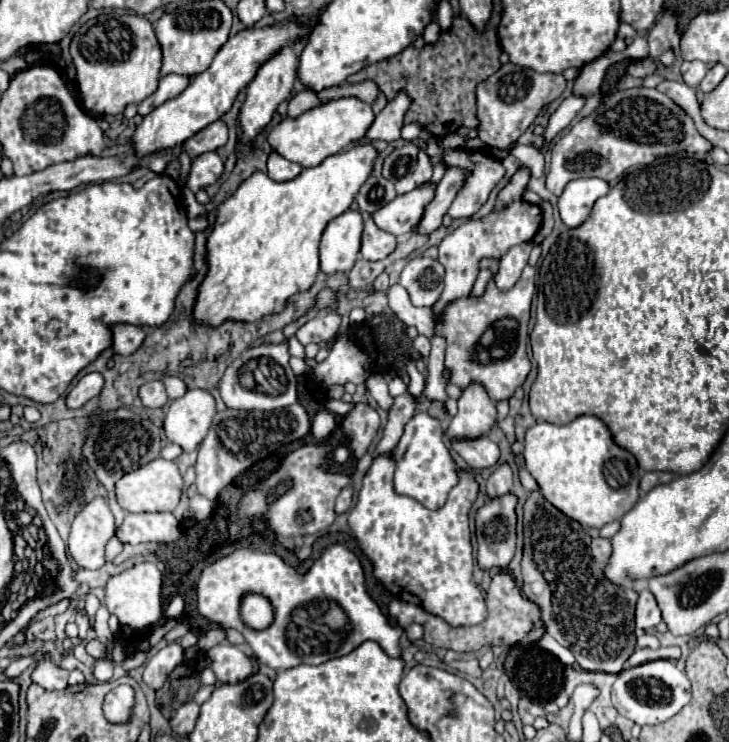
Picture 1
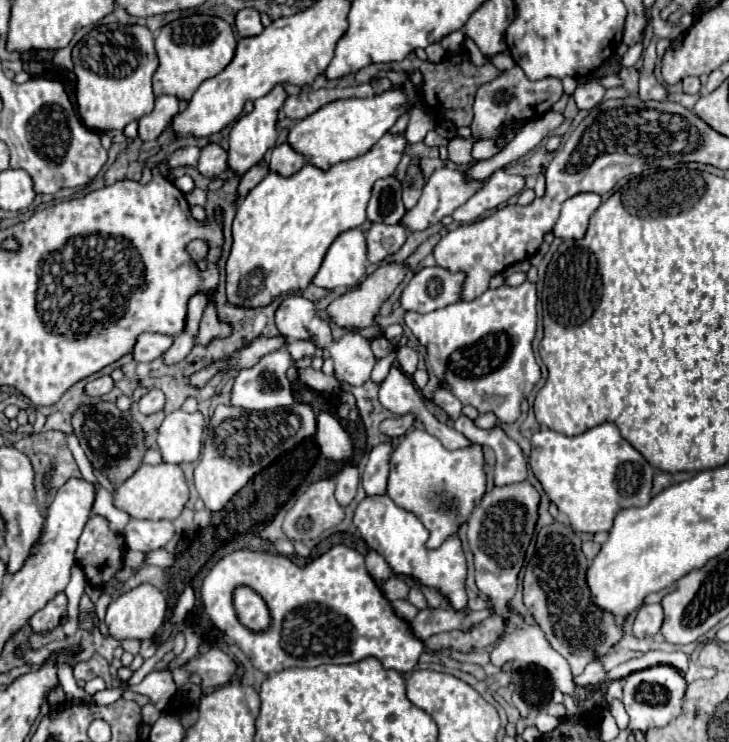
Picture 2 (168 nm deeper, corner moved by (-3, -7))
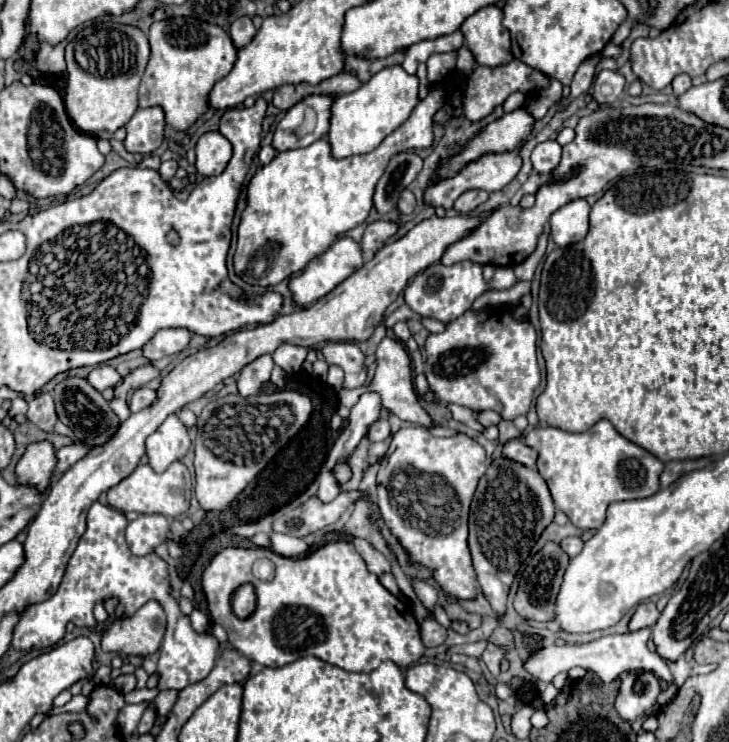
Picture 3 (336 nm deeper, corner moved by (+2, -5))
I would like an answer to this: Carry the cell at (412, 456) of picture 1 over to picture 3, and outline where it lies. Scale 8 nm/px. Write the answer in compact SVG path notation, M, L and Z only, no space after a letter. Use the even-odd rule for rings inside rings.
M407 426L393 434L387 450L387 472L377 486L377 506L385 526L409 552L413 562L431 568L437 584L461 600L473 598L479 590L467 548L467 516L477 482L485 470L485 450L469 436L437 438L421 426ZM413 502L421 502L427 514L421 510L413 518Z

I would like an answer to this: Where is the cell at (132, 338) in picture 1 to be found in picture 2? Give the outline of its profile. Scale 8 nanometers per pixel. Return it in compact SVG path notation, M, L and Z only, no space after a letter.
M142 334L134 348L134 360L138 362L152 362L166 354L166 350L172 346L172 336L166 334Z

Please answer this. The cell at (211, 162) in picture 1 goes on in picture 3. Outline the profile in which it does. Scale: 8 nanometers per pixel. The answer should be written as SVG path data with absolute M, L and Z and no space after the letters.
M207 132L197 140L195 154L197 172L201 176L217 176L225 170L231 158L231 144L219 132Z

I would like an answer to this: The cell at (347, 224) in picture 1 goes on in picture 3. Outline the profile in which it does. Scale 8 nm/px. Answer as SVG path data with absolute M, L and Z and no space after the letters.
M349 236L337 238L327 252L323 252L321 256L313 258L313 260L307 264L307 268L303 270L303 274L291 278L289 288L291 288L291 292L293 292L293 300L295 300L299 306L307 308L307 306L311 306L315 300L319 300L319 298L323 298L325 294L329 294L337 284L341 284L345 278L349 278L349 276L351 276L355 270L359 270L361 266L363 266L361 246L359 246L353 238L349 238Z

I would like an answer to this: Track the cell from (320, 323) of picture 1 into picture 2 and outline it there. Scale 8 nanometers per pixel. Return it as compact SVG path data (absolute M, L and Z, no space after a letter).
M298 340L298 342L290 342L290 344L286 346L286 350L288 350L288 354L292 356L292 360L300 360L300 358L304 358L304 356L312 356L312 354L316 352L316 346L314 346L312 342L302 342L302 340Z

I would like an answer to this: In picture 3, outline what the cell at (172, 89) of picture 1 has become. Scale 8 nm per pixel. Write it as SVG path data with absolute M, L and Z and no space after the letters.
M159 106L139 108L135 116L127 122L127 138L125 148L129 152L149 154L157 150L163 142L165 132L165 114Z

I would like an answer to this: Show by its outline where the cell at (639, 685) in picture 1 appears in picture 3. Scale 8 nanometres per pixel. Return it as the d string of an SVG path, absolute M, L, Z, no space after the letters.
M627 672L621 680L615 708L623 720L633 724L647 714L653 714L659 692L661 680L653 672Z

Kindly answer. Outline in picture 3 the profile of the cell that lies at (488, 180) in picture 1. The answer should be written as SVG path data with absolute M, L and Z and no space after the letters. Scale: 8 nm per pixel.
M469 190L469 192L465 192L465 194L461 194L457 198L457 202L455 202L453 208L455 208L457 214L469 214L479 204L487 202L487 198L489 198L489 192L485 192L485 190Z

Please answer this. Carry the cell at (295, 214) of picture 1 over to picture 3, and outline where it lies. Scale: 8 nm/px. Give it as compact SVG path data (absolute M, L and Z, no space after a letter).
M431 86L429 96L413 108L411 116L369 154L335 160L335 158L331 158L331 148L329 148L327 140L321 138L307 148L281 152L269 164L259 168L247 186L247 206L241 214L241 222L237 228L237 250L233 256L235 274L243 278L243 272L245 272L245 278L255 278L255 282L253 282L255 286L263 286L263 288L277 286L291 274L301 272L309 264L309 260L321 256L337 240L337 236L363 224L365 218L369 216L369 210L373 208L371 196L373 196L375 182L383 176L389 160L403 150L431 146L433 116L443 106L443 102L445 102L443 96L445 96L445 92L441 86Z

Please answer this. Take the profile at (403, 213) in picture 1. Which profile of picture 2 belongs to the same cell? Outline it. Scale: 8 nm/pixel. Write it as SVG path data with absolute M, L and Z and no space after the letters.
M442 166L442 168L438 168L438 170L428 178L428 182L426 182L426 186L424 186L424 190L422 190L422 196L420 196L420 200L418 200L418 204L416 204L412 210L408 210L408 212L404 214L404 218L400 220L400 224L404 224L406 228L410 228L410 230L414 230L414 232L416 232L416 230L426 230L428 226L440 222L444 216L452 214L452 212L454 212L458 206L462 206L470 196L474 196L482 186L484 186L484 182L468 178L462 168L448 168L448 166Z

